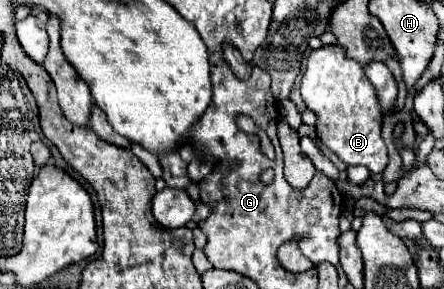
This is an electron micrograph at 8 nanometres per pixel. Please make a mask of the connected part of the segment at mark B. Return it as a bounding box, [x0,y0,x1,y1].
[301,45,387,173]

